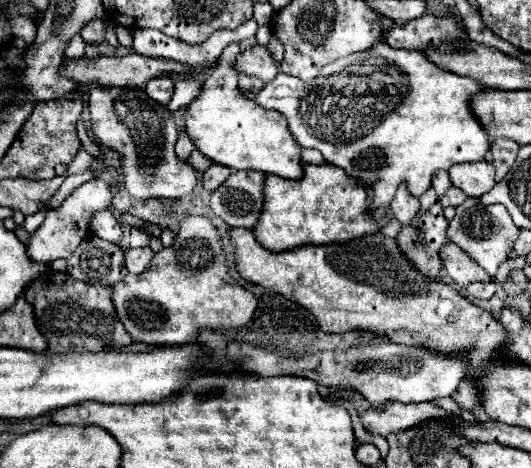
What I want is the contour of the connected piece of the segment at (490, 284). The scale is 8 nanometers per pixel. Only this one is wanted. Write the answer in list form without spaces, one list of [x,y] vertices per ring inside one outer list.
[[[486,281],[486,283],[472,283],[466,287],[466,293],[478,299],[490,299],[496,293],[496,283],[494,281]]]

